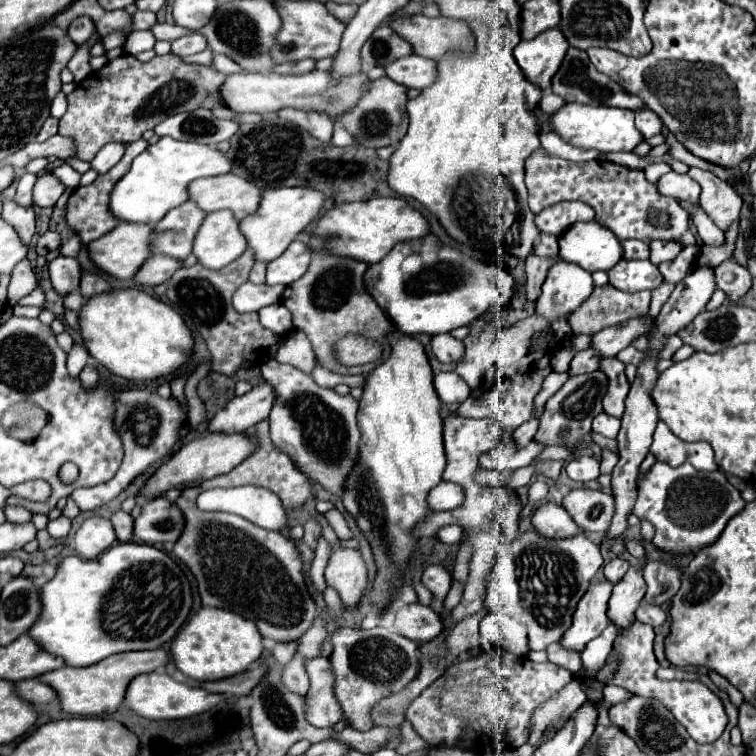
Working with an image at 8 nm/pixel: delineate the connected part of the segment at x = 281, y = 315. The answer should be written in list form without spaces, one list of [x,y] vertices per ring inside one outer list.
[[[274,303],[274,305],[268,305],[268,307],[262,307],[258,311],[260,315],[260,323],[268,329],[272,329],[274,333],[278,335],[286,335],[290,329],[292,329],[292,319],[290,319],[290,313],[288,309],[282,305],[282,303]]]

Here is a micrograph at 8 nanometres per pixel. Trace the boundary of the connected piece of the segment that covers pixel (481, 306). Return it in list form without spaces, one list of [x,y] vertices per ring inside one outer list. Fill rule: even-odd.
[[[432,235],[398,243],[380,263],[368,267],[364,279],[368,291],[378,301],[384,301],[392,325],[410,335],[450,333],[456,327],[470,325],[492,307],[506,307],[514,295],[514,279],[504,269],[464,255]],[[406,259],[416,259],[416,263],[408,265]]]

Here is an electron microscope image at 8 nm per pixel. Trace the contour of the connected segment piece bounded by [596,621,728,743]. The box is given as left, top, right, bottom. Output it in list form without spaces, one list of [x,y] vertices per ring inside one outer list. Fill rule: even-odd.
[[[634,621],[628,627],[618,629],[612,651],[604,667],[596,673],[596,679],[604,685],[618,685],[622,689],[628,689],[630,693],[658,699],[662,705],[666,705],[672,711],[672,715],[686,727],[686,731],[698,743],[716,741],[728,723],[722,701],[700,681],[660,681],[656,679],[654,673],[658,669],[658,661],[654,657],[652,643],[654,643],[654,629],[650,625]]]

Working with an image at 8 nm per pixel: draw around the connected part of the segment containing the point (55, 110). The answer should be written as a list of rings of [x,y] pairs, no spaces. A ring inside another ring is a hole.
[[[60,91],[60,93],[54,97],[54,101],[52,101],[52,109],[50,109],[50,111],[52,111],[52,115],[54,115],[54,117],[58,117],[58,119],[60,119],[60,117],[66,113],[67,107],[68,102],[66,95]]]

